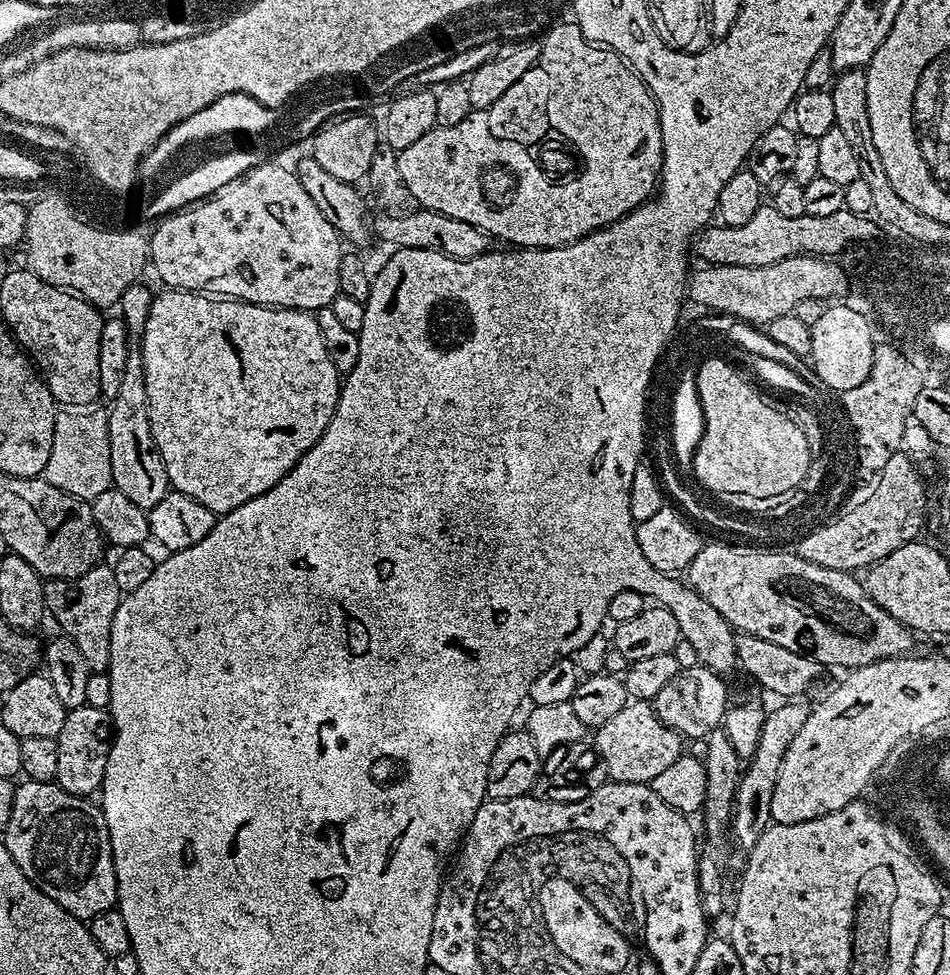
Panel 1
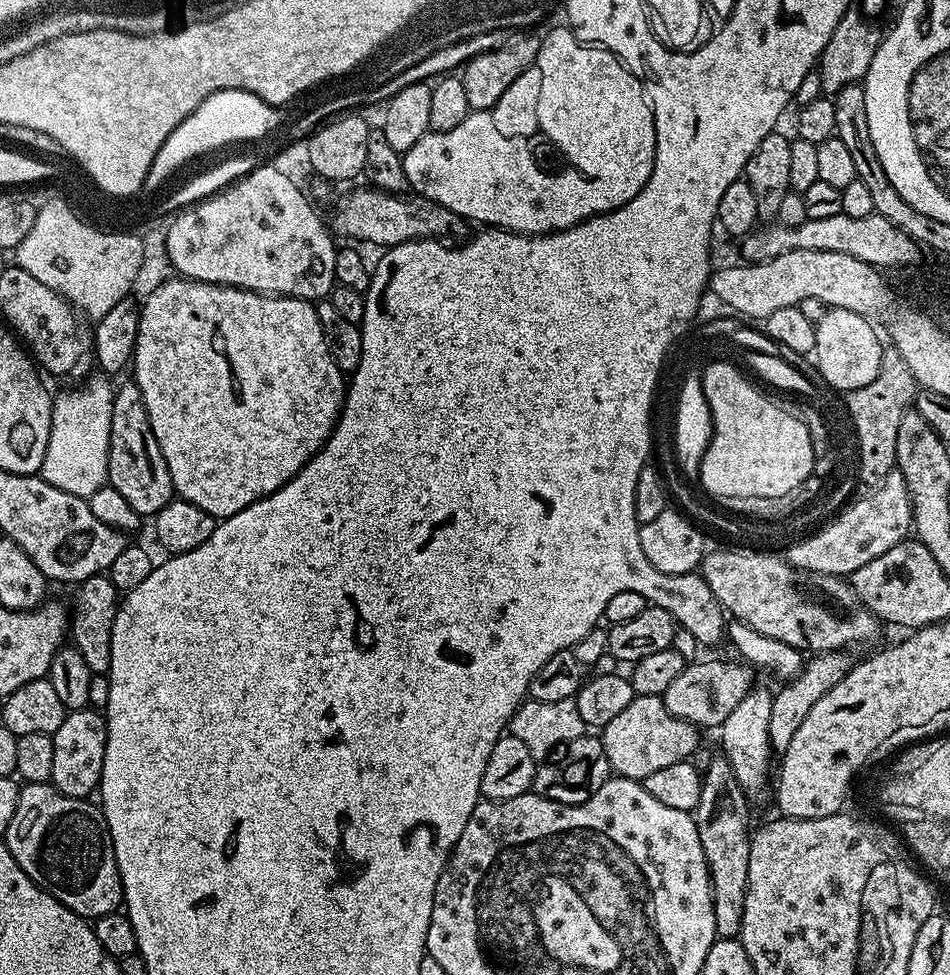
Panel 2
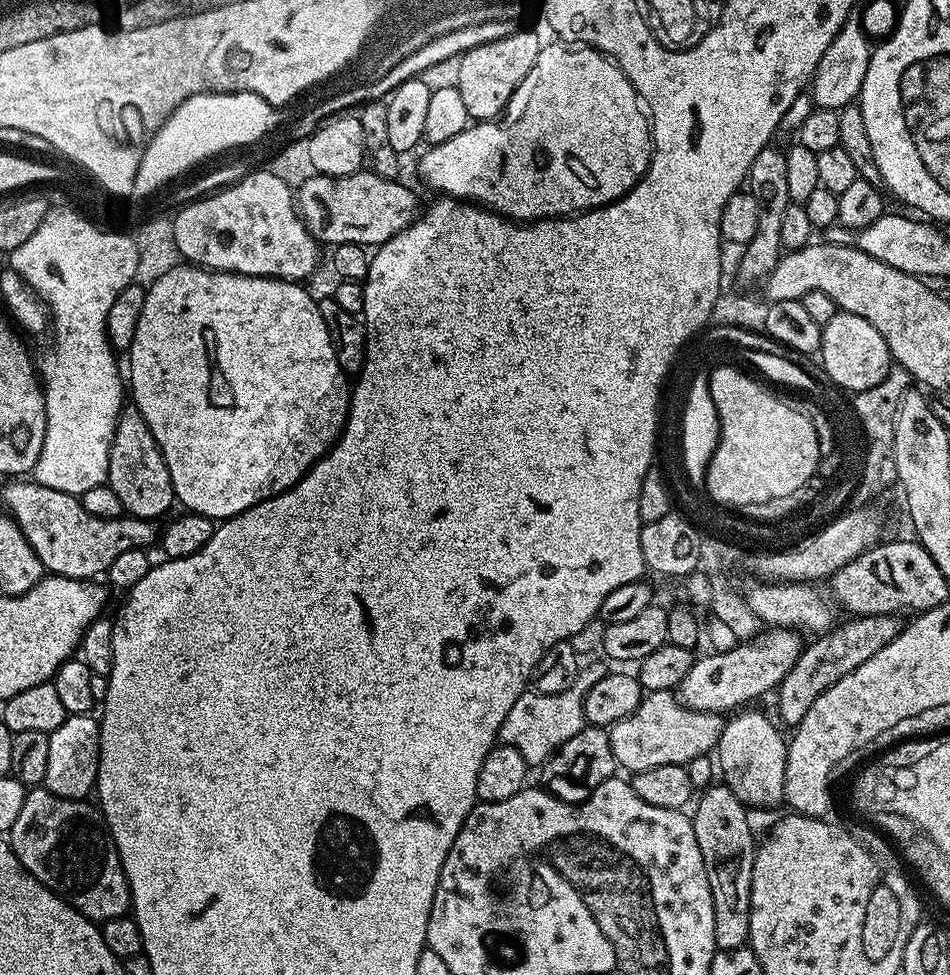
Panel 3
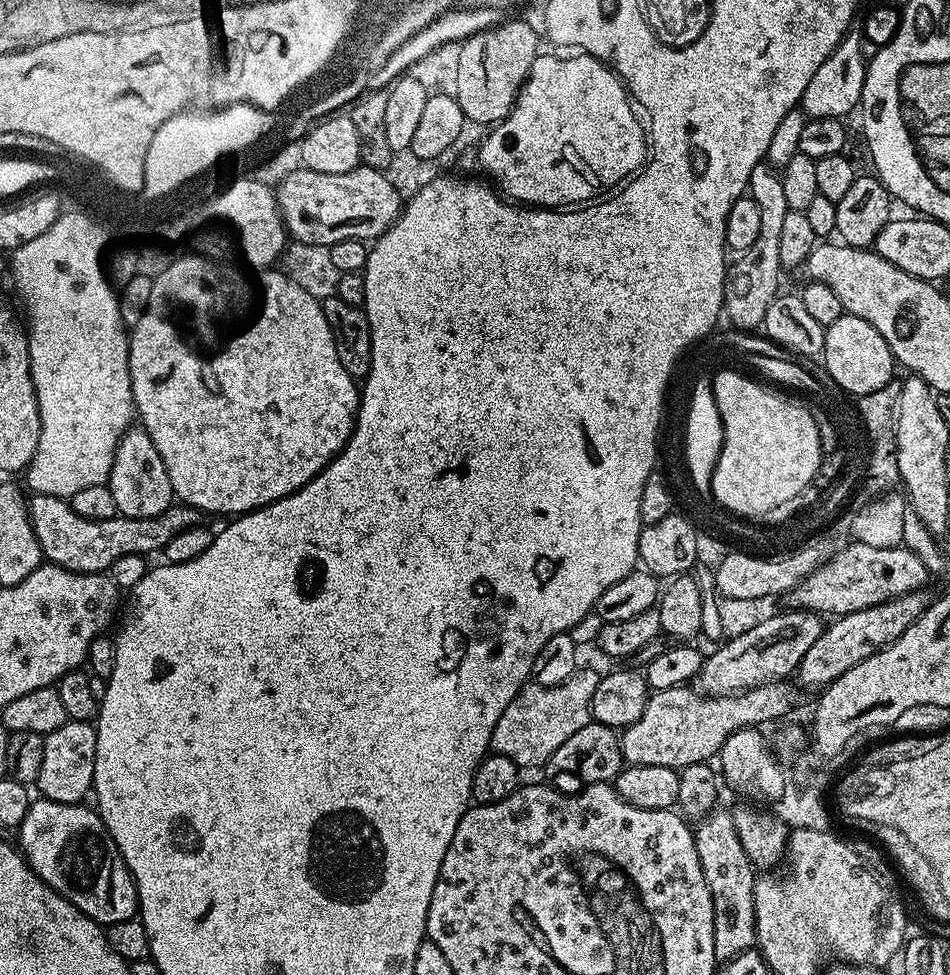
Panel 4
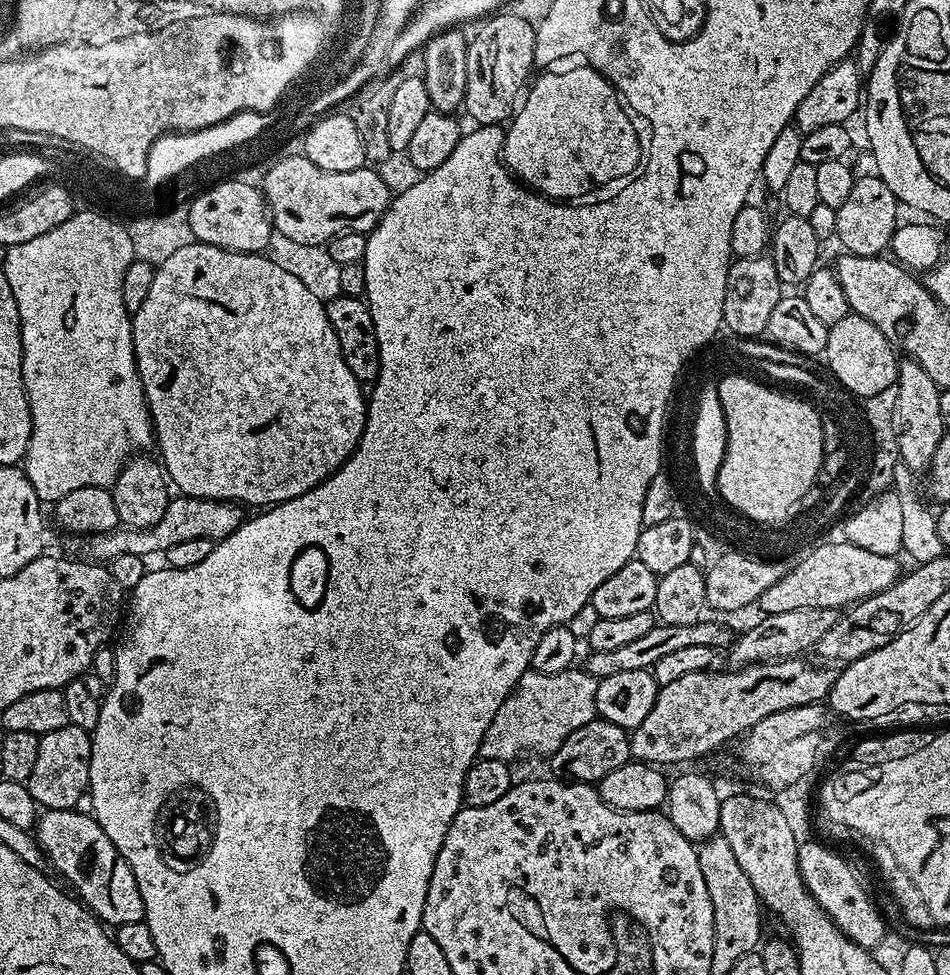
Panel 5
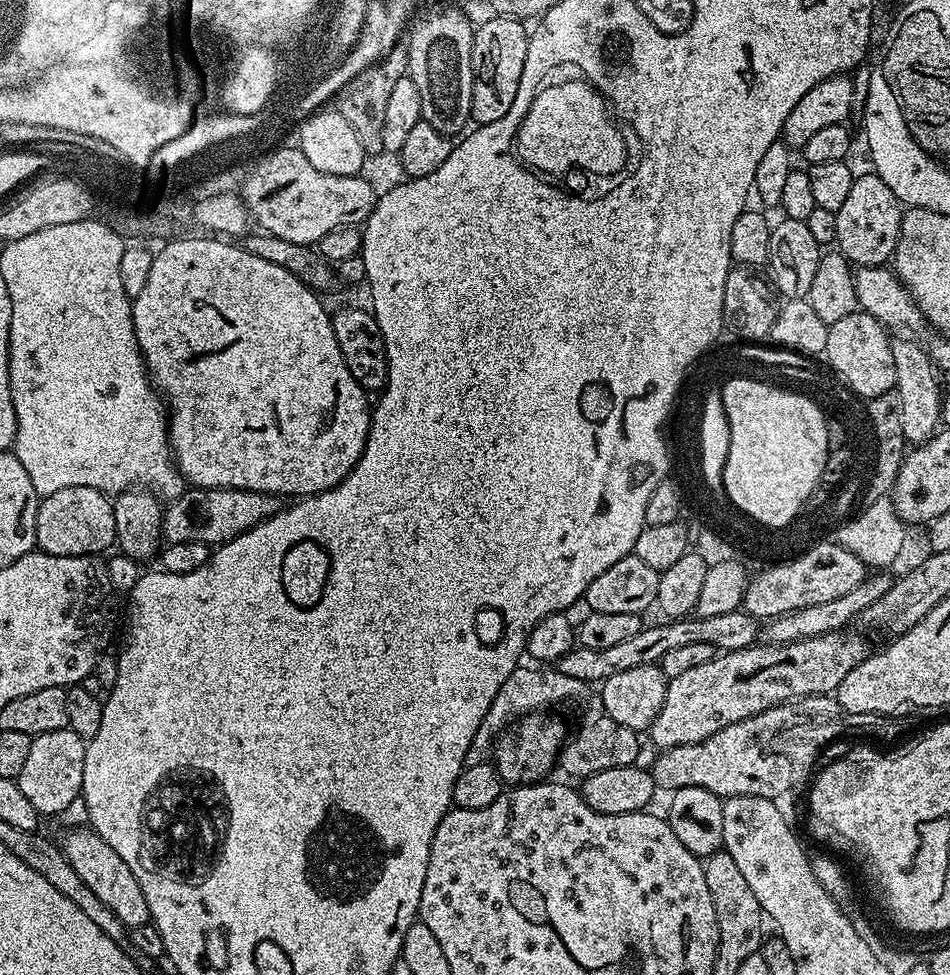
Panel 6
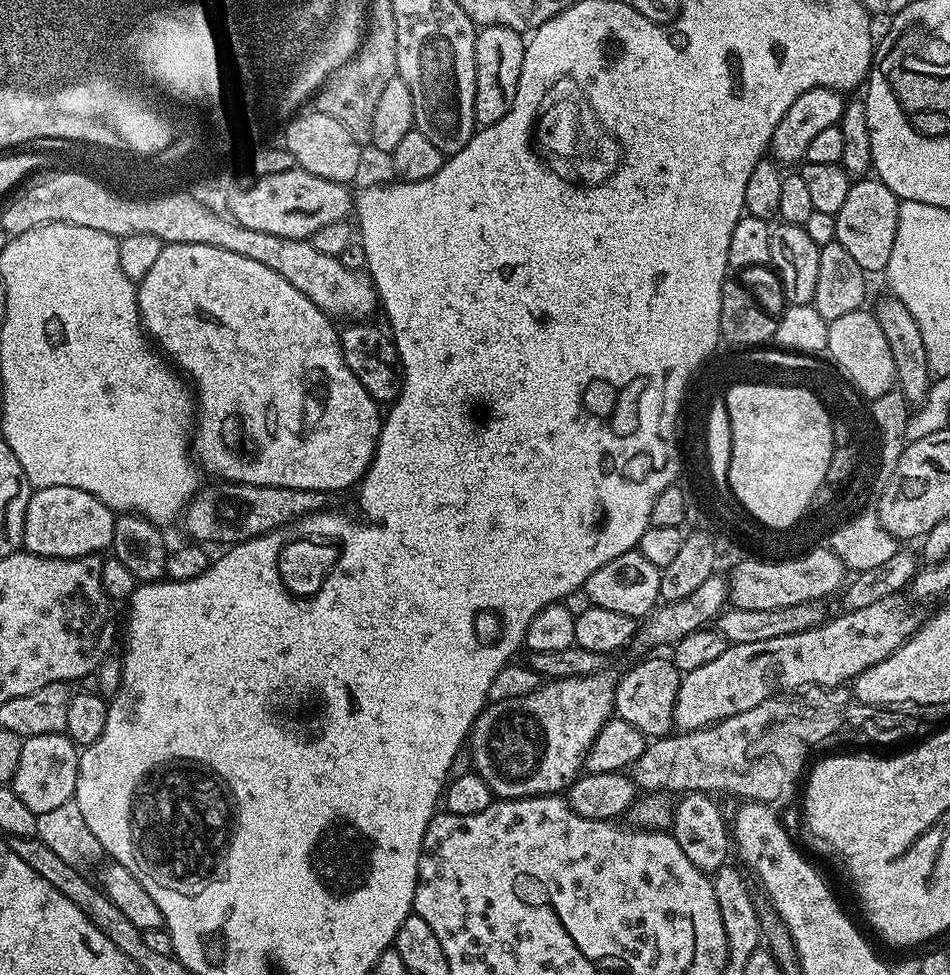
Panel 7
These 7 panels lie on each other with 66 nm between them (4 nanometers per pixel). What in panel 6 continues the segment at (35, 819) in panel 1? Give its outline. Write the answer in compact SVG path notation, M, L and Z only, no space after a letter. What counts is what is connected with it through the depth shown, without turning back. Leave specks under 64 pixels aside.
M72 826L67 829L68 832L62 839L62 847L66 858L70 862L70 866L74 866L74 871L81 876L82 882L86 882L86 886L90 886L90 890L94 890L94 894L106 906L110 906L110 910L114 910L114 914L118 914L118 918L123 922L124 927L131 930L149 923L148 907L146 906L146 898L142 894L142 890L138 886L138 878L134 878L134 874L130 870L130 866L126 862L122 862L122 858L118 858L118 854L114 854L111 846L106 846L106 842L102 842L102 838L93 832L88 826Z

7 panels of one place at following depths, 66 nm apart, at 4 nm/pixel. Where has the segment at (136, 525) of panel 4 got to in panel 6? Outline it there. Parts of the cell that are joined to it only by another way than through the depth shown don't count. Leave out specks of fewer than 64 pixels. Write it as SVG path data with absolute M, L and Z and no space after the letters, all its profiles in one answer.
M233 488L187 489L172 505L164 508L163 539L168 544L178 542L202 542L209 546L219 546L238 538L246 530L269 520L282 507L281 497L268 492L251 492Z

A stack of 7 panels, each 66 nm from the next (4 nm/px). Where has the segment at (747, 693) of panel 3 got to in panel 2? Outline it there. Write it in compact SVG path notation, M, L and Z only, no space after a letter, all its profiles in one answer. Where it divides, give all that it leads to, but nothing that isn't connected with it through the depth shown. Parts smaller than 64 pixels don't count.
M704 658L685 663L682 674L678 674L678 678L674 678L674 683L664 691L662 699L668 713L674 718L689 720L701 730L719 729L730 712L754 685L753 669L747 663L737 663L731 664L728 660L704 660Z

